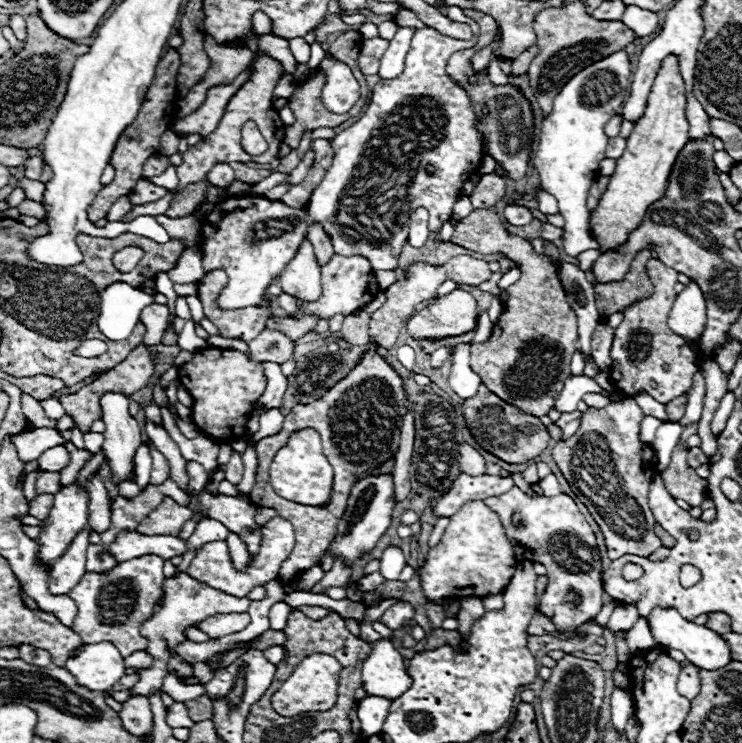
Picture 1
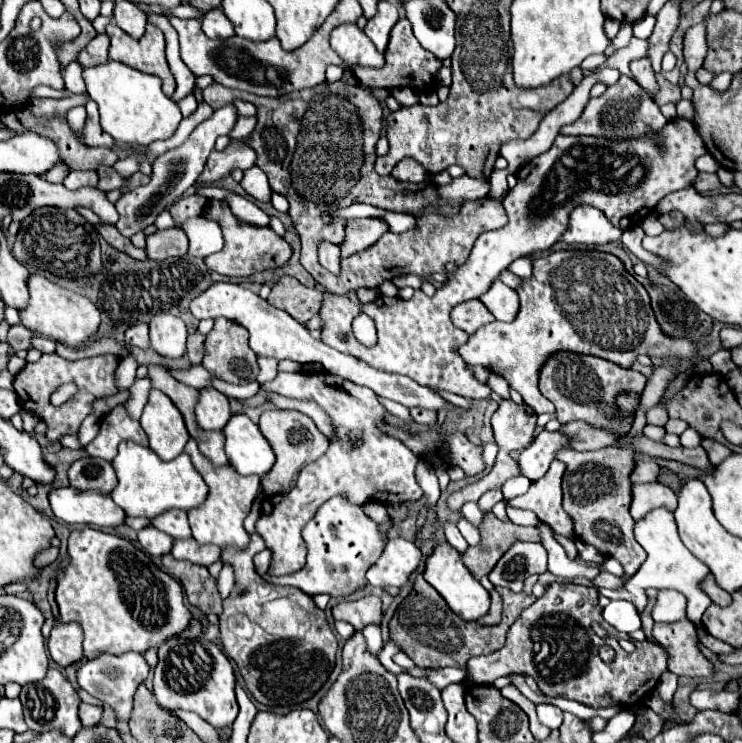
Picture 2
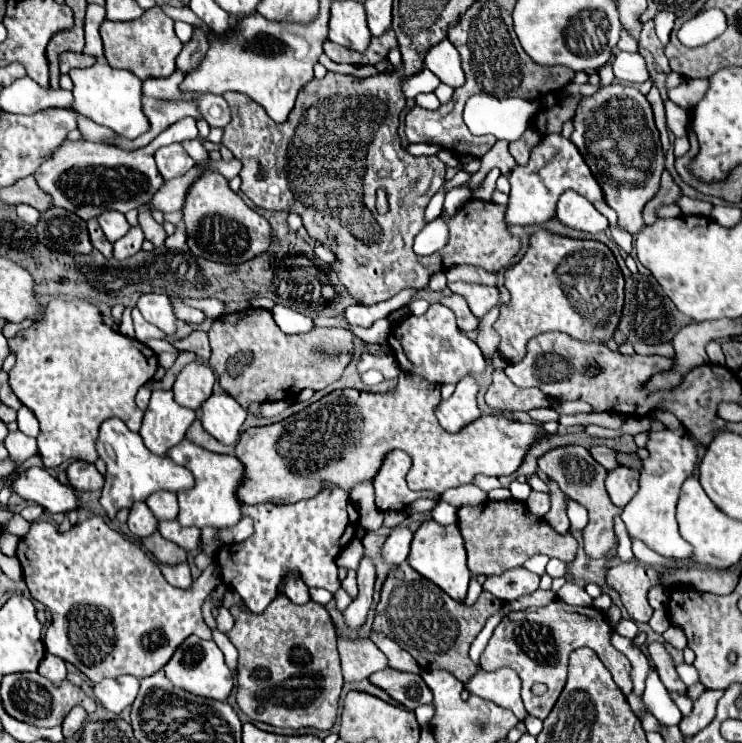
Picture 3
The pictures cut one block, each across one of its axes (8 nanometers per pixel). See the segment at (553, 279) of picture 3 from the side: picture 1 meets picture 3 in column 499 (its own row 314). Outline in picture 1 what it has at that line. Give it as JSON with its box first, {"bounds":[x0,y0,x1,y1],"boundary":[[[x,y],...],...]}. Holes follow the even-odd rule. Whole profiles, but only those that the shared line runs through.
{"bounds":[304,254,378,318],"boundary":[[[334,254],[330,262],[322,268],[322,296],[312,302],[304,304],[304,312],[318,314],[320,318],[330,318],[334,314],[354,314],[358,308],[368,304],[378,292],[378,282],[374,278],[372,266],[362,256],[340,256]]]}

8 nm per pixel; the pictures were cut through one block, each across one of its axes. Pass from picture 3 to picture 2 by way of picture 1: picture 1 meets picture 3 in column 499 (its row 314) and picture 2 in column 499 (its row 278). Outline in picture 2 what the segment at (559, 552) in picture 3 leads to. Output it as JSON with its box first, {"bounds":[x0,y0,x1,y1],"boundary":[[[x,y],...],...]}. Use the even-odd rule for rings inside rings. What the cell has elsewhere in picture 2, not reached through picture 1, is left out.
{"bounds":[464,512,540,578],"boundary":[[[488,512],[478,526],[480,530],[480,544],[470,546],[464,552],[464,564],[466,568],[476,576],[482,578],[490,574],[490,570],[496,566],[496,562],[502,558],[502,554],[518,540],[522,542],[540,542],[538,528],[514,525],[512,522],[498,520],[492,512]]]}

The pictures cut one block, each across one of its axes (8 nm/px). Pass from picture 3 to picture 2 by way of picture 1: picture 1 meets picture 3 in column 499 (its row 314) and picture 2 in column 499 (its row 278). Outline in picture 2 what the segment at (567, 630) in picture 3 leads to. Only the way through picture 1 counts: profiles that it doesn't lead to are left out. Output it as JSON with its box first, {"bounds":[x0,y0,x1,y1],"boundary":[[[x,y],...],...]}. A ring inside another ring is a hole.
{"bounds":[468,584,666,708],"boundary":[[[550,584],[546,594],[538,598],[532,606],[522,610],[518,620],[510,626],[506,646],[494,654],[470,658],[468,678],[474,684],[492,684],[496,678],[506,674],[528,674],[536,680],[538,688],[546,696],[564,696],[592,708],[604,708],[620,704],[624,708],[634,708],[642,704],[650,692],[660,682],[662,672],[666,670],[666,652],[658,644],[634,642],[634,652],[622,650],[618,644],[626,634],[608,626],[598,612],[598,590],[578,584]],[[560,598],[560,604],[556,604]],[[582,602],[582,604],[580,604]],[[596,610],[596,614],[594,614]],[[598,620],[612,636],[600,638],[592,632],[590,624]],[[580,640],[580,650],[574,652],[572,642]],[[608,644],[614,648],[616,656],[610,664],[602,662],[598,656],[598,646]]]}

